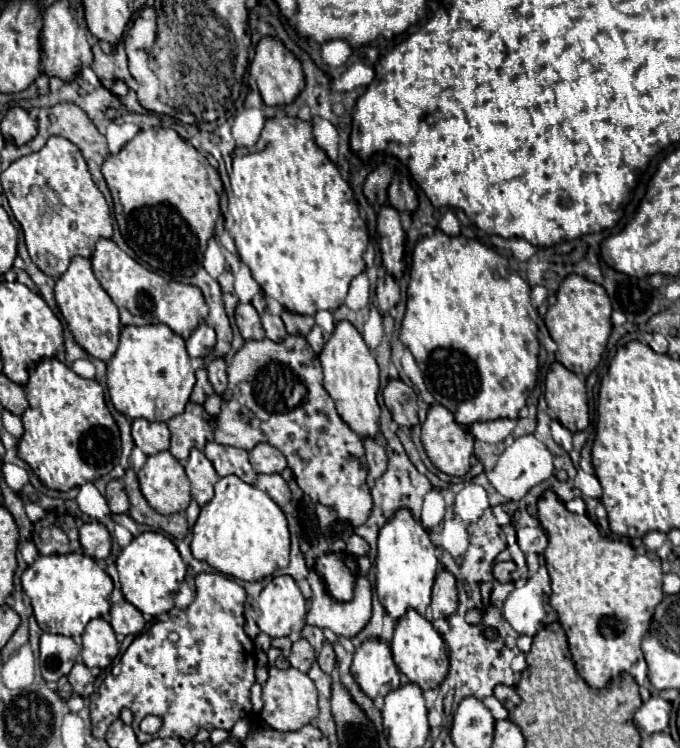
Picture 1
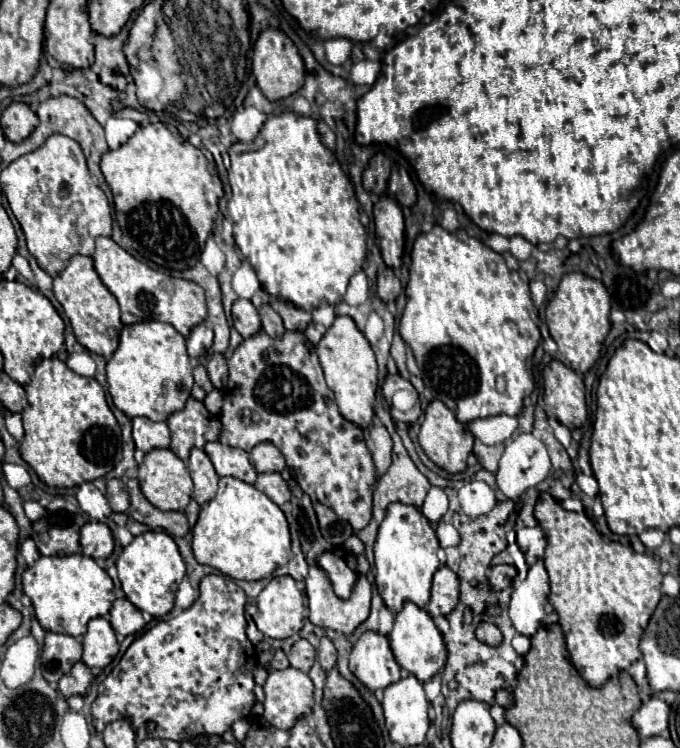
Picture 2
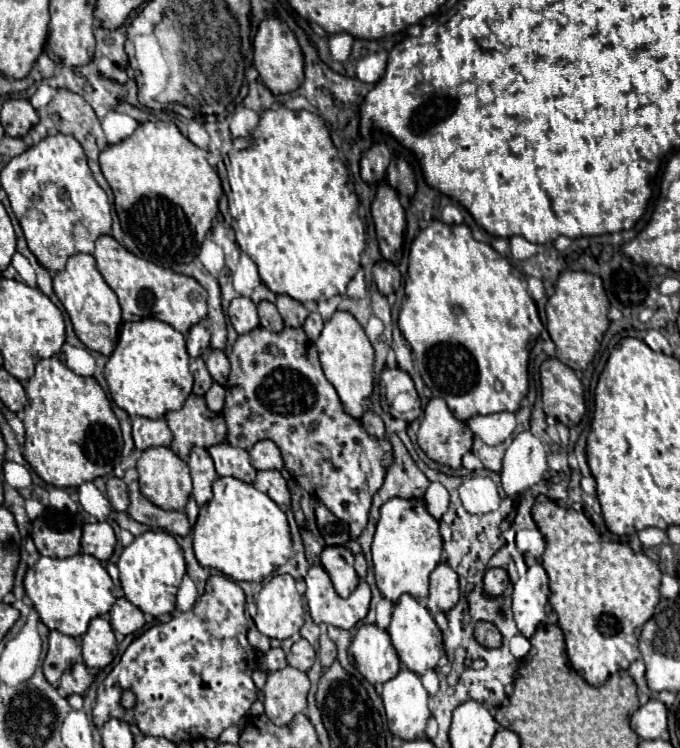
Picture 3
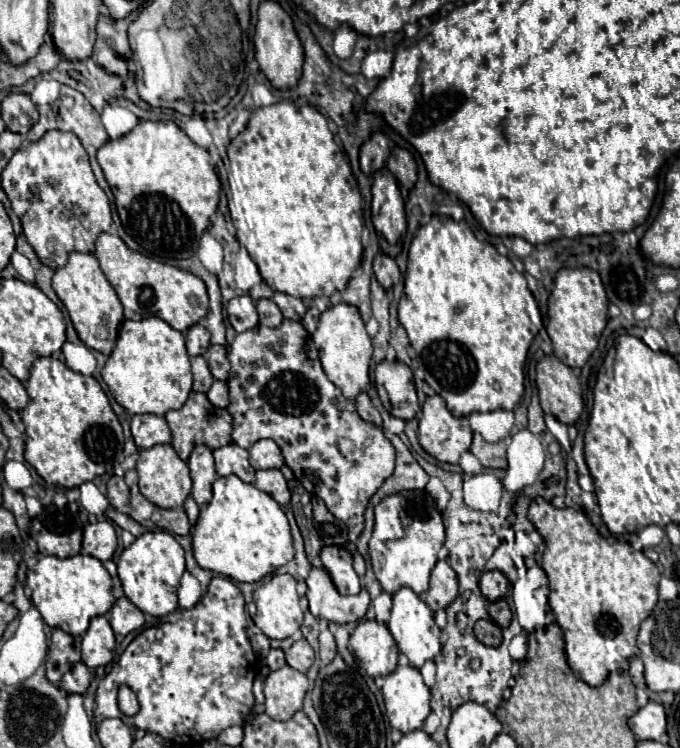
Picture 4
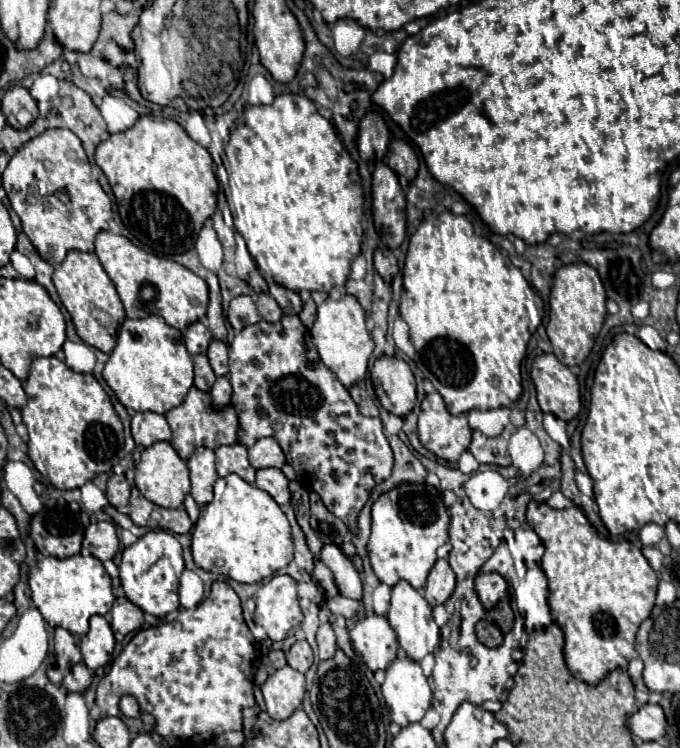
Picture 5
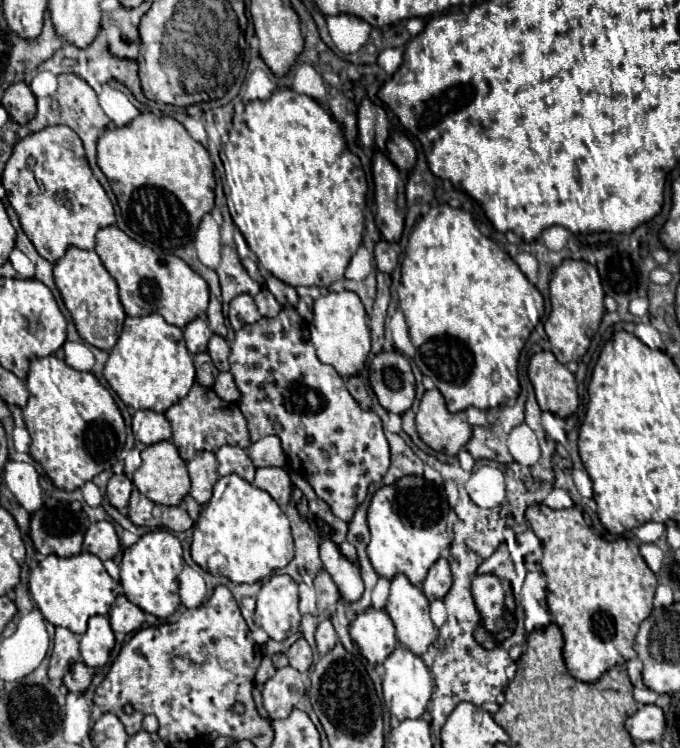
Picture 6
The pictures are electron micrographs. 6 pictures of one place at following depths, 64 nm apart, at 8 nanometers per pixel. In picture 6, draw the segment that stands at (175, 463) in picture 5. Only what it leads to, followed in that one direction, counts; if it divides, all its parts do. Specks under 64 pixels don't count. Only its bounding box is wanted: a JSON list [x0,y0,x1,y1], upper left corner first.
[132,440,190,506]

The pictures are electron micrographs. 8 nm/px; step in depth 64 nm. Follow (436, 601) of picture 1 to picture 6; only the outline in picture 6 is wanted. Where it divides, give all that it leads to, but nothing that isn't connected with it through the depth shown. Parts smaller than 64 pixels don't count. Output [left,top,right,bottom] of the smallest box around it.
[422,558,452,602]

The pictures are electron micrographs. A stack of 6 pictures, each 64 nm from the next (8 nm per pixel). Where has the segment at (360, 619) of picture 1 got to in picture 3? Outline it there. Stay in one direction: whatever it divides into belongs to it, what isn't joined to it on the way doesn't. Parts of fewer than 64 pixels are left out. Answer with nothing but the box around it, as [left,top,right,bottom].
[306,564,370,630]

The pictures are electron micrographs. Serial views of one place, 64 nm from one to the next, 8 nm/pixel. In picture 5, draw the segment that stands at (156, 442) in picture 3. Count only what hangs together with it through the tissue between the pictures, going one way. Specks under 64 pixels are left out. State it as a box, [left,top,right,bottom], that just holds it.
[132,412,170,446]

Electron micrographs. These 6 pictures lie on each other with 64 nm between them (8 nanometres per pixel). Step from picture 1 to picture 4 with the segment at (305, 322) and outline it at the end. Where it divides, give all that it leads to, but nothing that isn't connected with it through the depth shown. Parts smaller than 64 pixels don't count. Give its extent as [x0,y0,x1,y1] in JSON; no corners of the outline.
[272,292,306,322]

